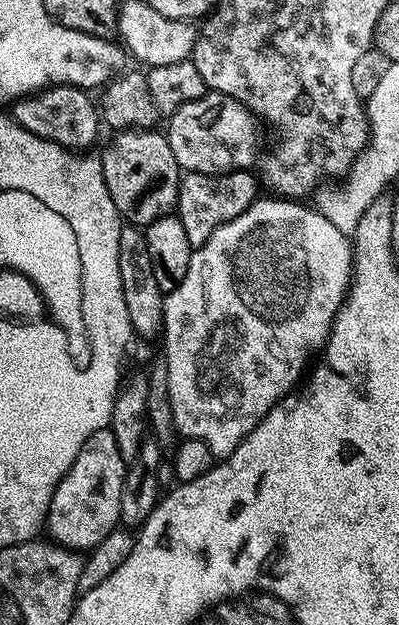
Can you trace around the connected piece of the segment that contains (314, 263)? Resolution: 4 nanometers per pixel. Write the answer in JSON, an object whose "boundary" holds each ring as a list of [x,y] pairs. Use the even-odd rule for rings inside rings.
{"boundary":[[[274,195],[256,199],[237,219],[229,219],[205,243],[192,252],[189,259],[189,271],[185,271],[185,279],[163,298],[163,341],[162,352],[167,359],[167,386],[173,413],[173,423],[177,427],[180,438],[192,437],[201,439],[209,451],[217,459],[225,459],[238,445],[251,434],[265,419],[265,415],[274,405],[286,397],[300,384],[307,360],[318,354],[327,344],[331,336],[331,324],[335,321],[337,311],[347,299],[347,288],[351,285],[351,271],[353,268],[353,241],[348,234],[337,231],[325,215],[321,215],[314,207],[307,203],[300,203],[295,199],[280,199]]]}

